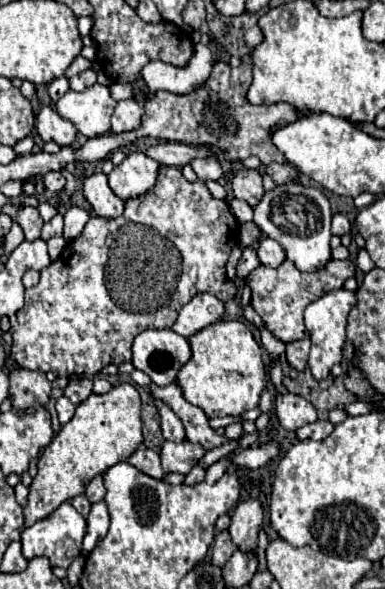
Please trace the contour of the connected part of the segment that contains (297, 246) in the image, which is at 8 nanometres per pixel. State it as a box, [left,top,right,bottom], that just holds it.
[252,181,332,271]

